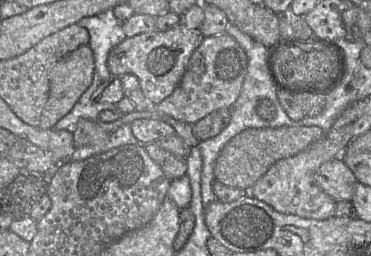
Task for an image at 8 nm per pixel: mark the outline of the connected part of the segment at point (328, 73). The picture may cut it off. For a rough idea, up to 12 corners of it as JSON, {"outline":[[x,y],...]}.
{"outline":[[281,43],[273,54],[277,79],[326,88],[338,76],[334,48],[304,52]]}

